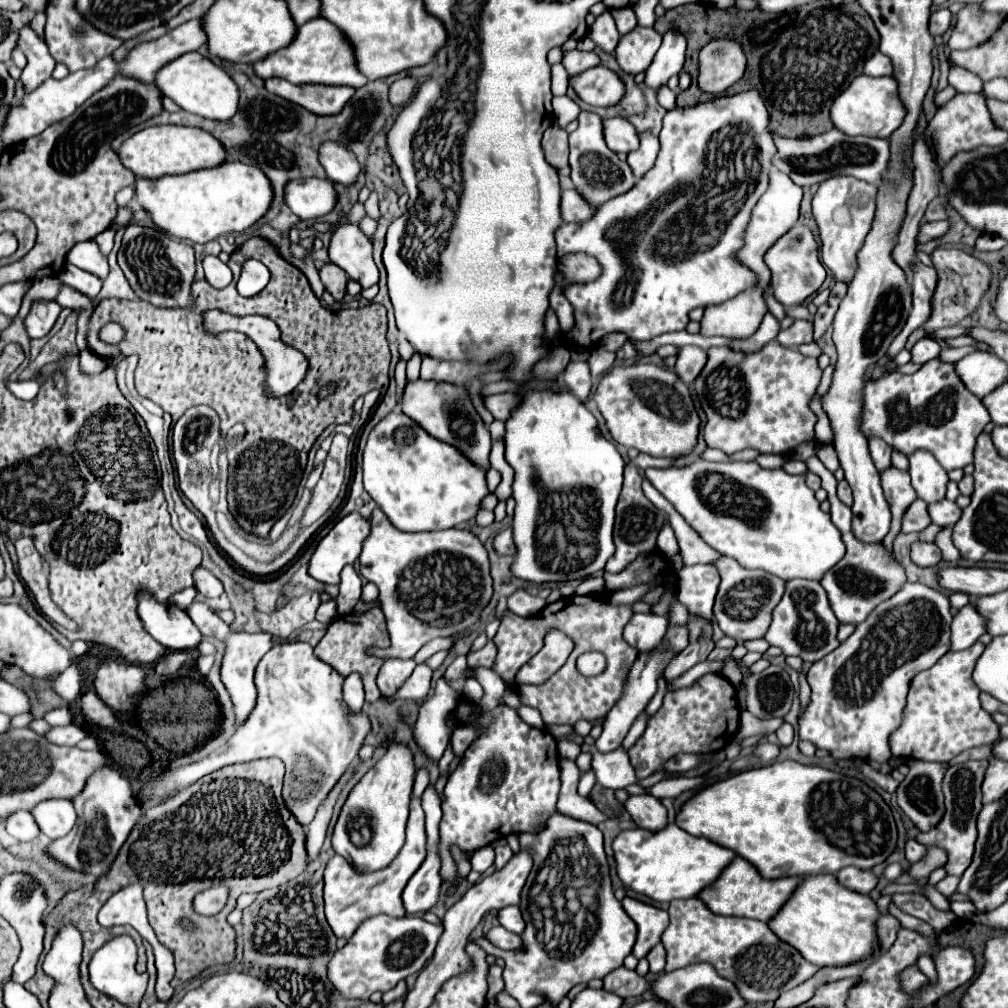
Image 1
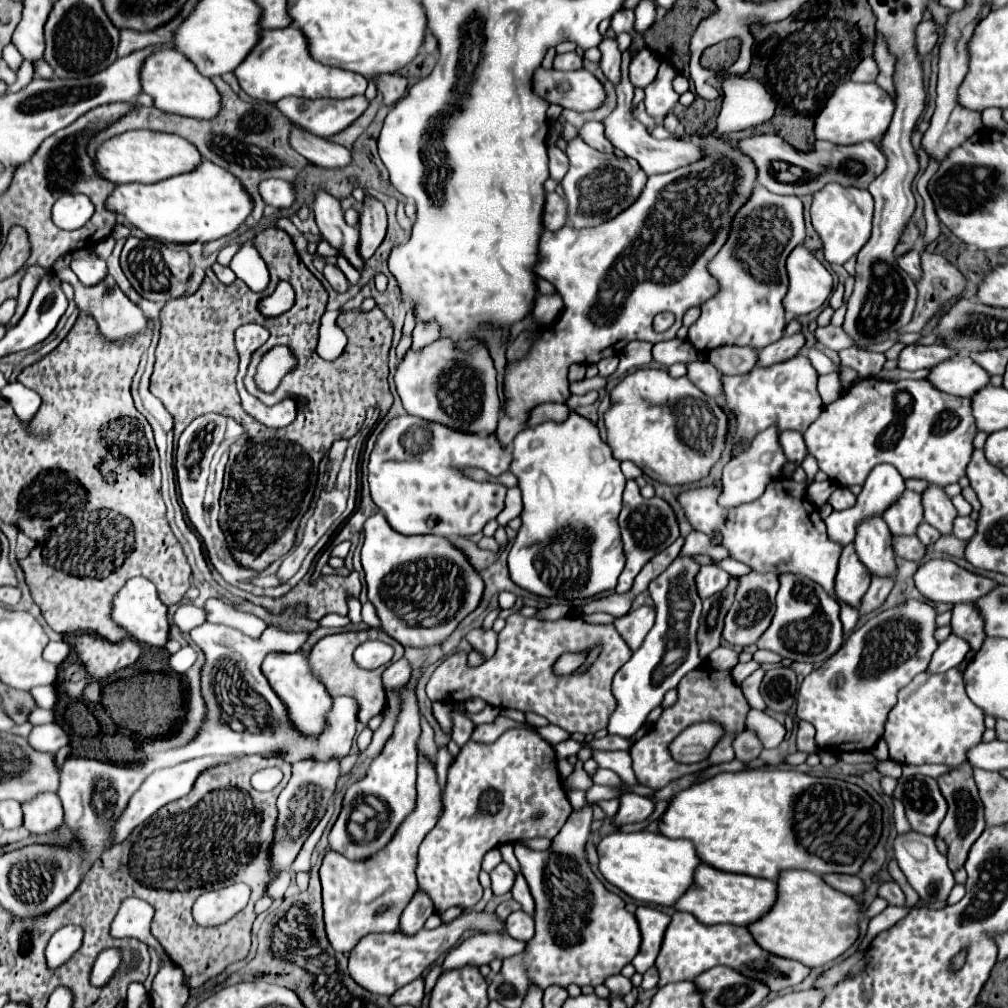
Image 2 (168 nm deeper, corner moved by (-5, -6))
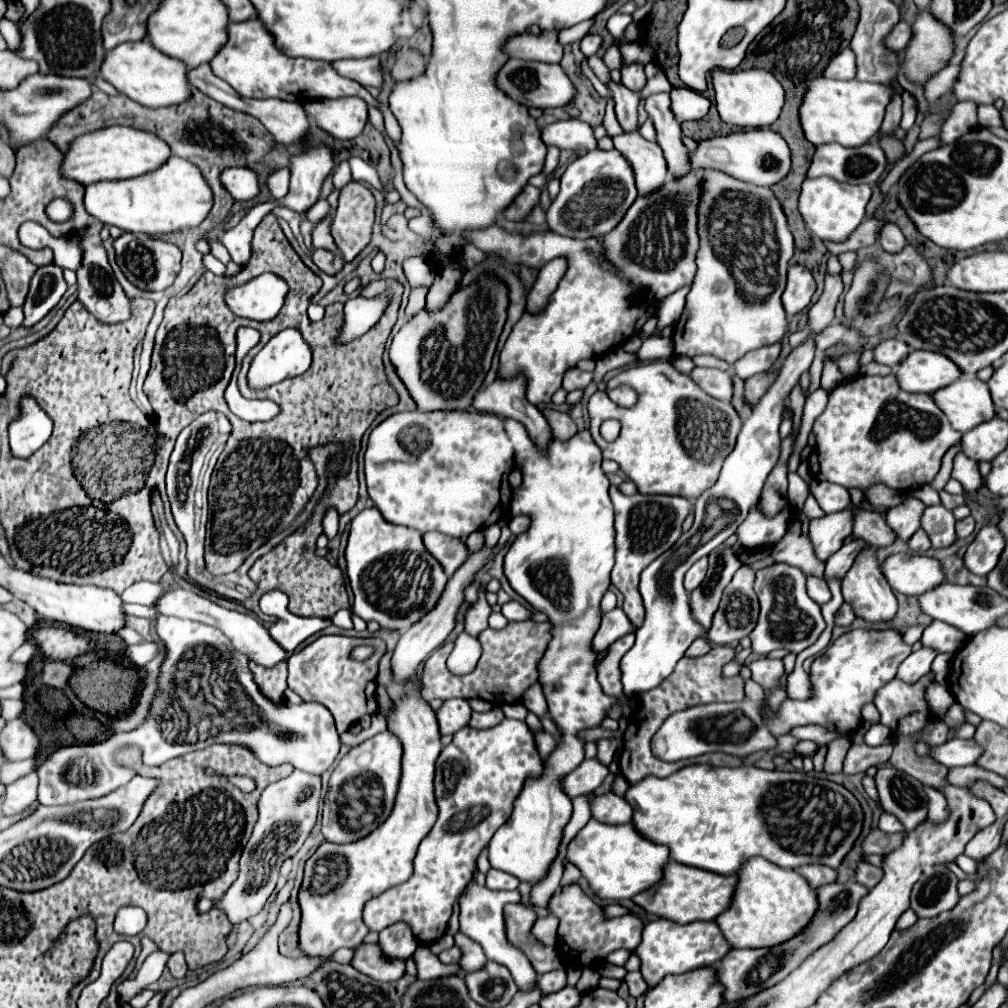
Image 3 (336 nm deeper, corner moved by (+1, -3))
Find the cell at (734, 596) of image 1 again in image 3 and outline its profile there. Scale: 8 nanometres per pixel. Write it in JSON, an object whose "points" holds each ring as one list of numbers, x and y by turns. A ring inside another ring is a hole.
{"points":[[740,567,730,585,724,589,712,629,708,631,708,641,712,645,730,645,754,631,760,613,754,581,754,571]]}

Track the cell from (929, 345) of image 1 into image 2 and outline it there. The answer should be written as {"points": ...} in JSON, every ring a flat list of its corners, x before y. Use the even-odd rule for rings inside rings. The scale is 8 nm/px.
{"points":[[906,346,898,356,898,368,902,370,920,370,932,368,938,362,954,356,954,350,944,346]]}

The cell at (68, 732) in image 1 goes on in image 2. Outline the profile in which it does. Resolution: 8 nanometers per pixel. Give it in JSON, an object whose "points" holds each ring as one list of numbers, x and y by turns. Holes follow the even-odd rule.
{"points":[[58,724,34,726,28,740,30,746,34,746,34,750,42,750,42,752,56,752,68,746,68,734]]}

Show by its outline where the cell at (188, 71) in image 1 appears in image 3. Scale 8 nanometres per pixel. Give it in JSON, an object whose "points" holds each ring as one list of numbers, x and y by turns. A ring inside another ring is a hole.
{"points":[[146,39,136,43,122,43,114,51,106,53,102,77,112,83,122,95,134,99,144,107,170,107,184,103,192,95,188,69,184,67,184,63,164,55]]}

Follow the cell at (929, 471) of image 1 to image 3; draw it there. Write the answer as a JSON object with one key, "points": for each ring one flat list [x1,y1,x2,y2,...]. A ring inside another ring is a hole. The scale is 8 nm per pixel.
{"points":[[930,505,924,509,922,529,928,533,932,547,946,547,956,541,954,515,944,505]]}

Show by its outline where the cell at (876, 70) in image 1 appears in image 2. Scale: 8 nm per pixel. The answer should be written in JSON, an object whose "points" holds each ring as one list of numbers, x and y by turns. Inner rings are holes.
{"points":[[864,58,856,68,854,74,850,76,852,82,874,82,878,76,878,66,872,58]]}

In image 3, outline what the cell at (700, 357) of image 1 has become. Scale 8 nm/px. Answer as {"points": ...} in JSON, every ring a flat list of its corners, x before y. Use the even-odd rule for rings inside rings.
{"points":[[694,367,690,377,708,395,712,395,720,401,730,401,730,397,732,397,732,377,730,377,730,373,720,371,720,369]]}

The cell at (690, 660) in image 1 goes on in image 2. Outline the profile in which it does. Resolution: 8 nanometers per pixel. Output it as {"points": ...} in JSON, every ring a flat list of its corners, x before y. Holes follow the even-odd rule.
{"points":[[730,576,726,590,702,600,704,610,702,610,702,618,700,618,700,630,698,630,700,658,706,658,714,648,720,646,724,616,734,602,734,590,736,588,738,588,738,578]]}

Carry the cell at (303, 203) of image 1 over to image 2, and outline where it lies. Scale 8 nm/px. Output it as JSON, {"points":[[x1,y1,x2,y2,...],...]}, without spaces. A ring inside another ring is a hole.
{"points":[[268,178,266,182,258,184,258,194,262,196,264,204,274,208,288,208,294,204,294,188,286,180]]}

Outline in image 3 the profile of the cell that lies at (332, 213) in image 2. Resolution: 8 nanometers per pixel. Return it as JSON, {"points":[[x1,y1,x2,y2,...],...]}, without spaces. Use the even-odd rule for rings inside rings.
{"points":[[308,145,306,155,294,155,290,165,290,193,276,201,276,205,288,207,304,215,318,199,324,179,332,173,332,153,326,145]]}

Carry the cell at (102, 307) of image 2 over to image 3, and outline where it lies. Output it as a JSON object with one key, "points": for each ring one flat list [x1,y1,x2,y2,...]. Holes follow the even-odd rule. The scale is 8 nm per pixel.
{"points":[[94,223,92,227,86,229,82,237,82,247,84,247,84,259,82,267,76,271,78,273,78,301,100,321,100,323,122,323,132,315,130,309,130,299,124,295,120,283,116,281,112,267,106,259,106,249,102,247,100,241,100,231,104,229,104,223]]}

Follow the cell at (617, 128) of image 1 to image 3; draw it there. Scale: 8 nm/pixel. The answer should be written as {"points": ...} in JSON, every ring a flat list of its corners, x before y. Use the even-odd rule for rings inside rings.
{"points":[[564,119,542,129,542,141,558,149,594,149,596,139,592,127,580,119]]}

